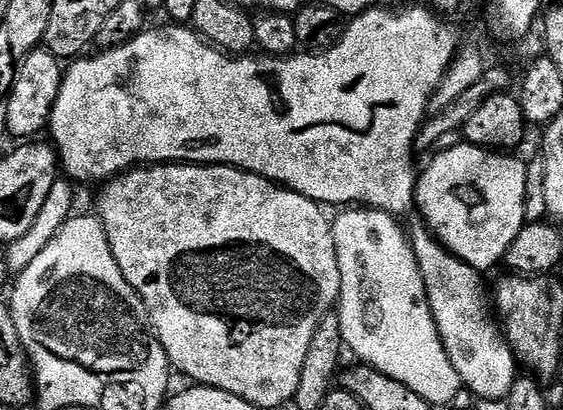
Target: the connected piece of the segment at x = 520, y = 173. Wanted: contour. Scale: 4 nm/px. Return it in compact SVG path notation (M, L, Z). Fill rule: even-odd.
M460 142L446 151L438 150L425 172L417 175L415 207L441 246L477 271L488 273L504 260L511 241L527 222L525 190L529 175L513 156L516 154Z

